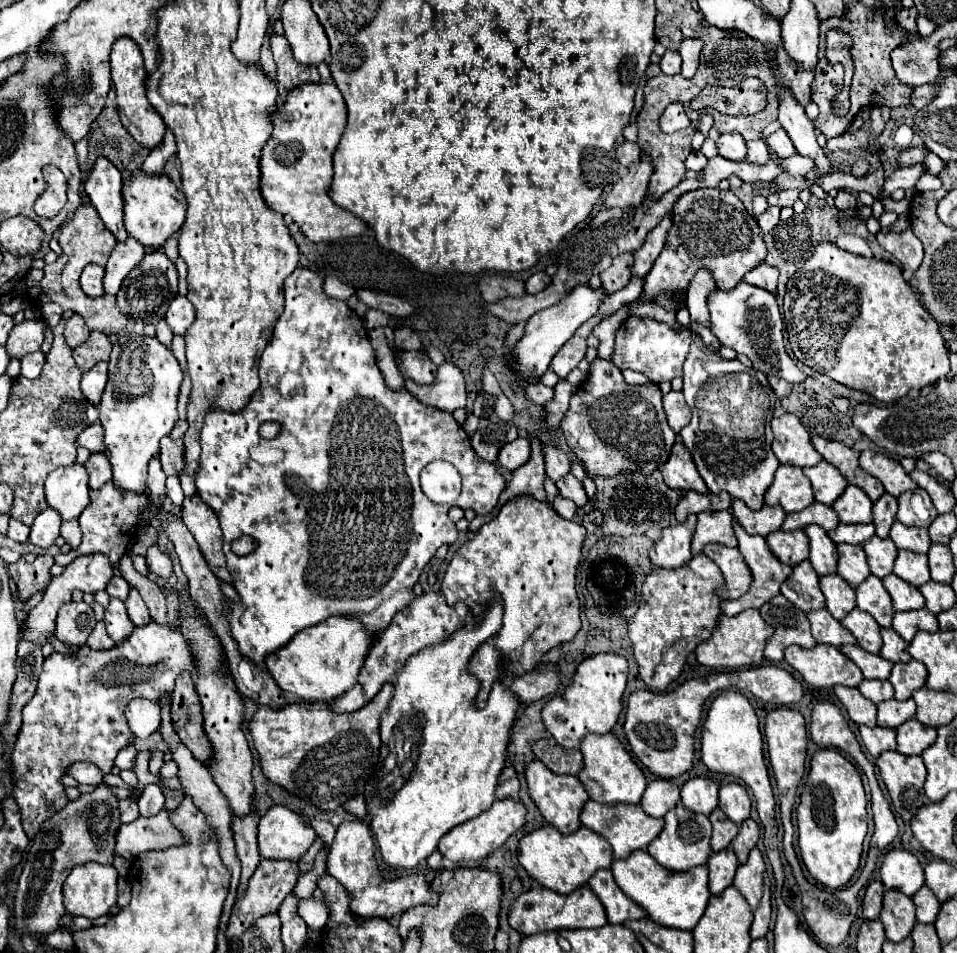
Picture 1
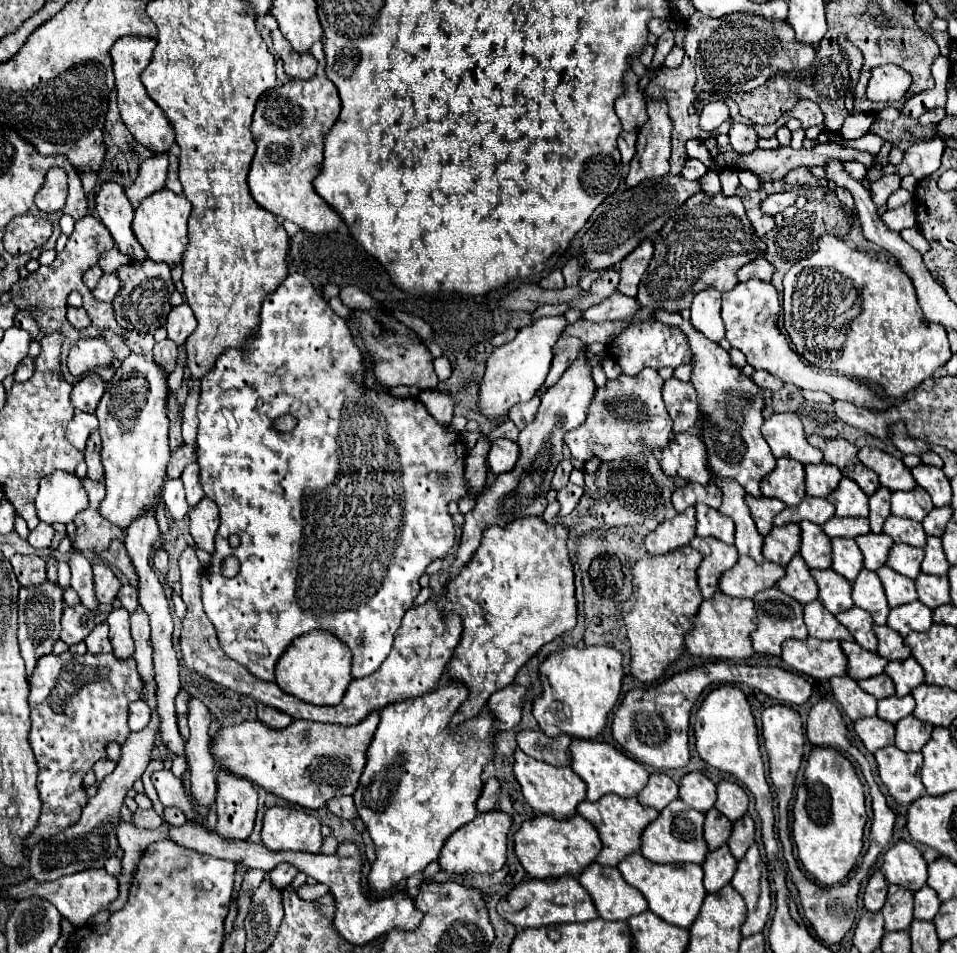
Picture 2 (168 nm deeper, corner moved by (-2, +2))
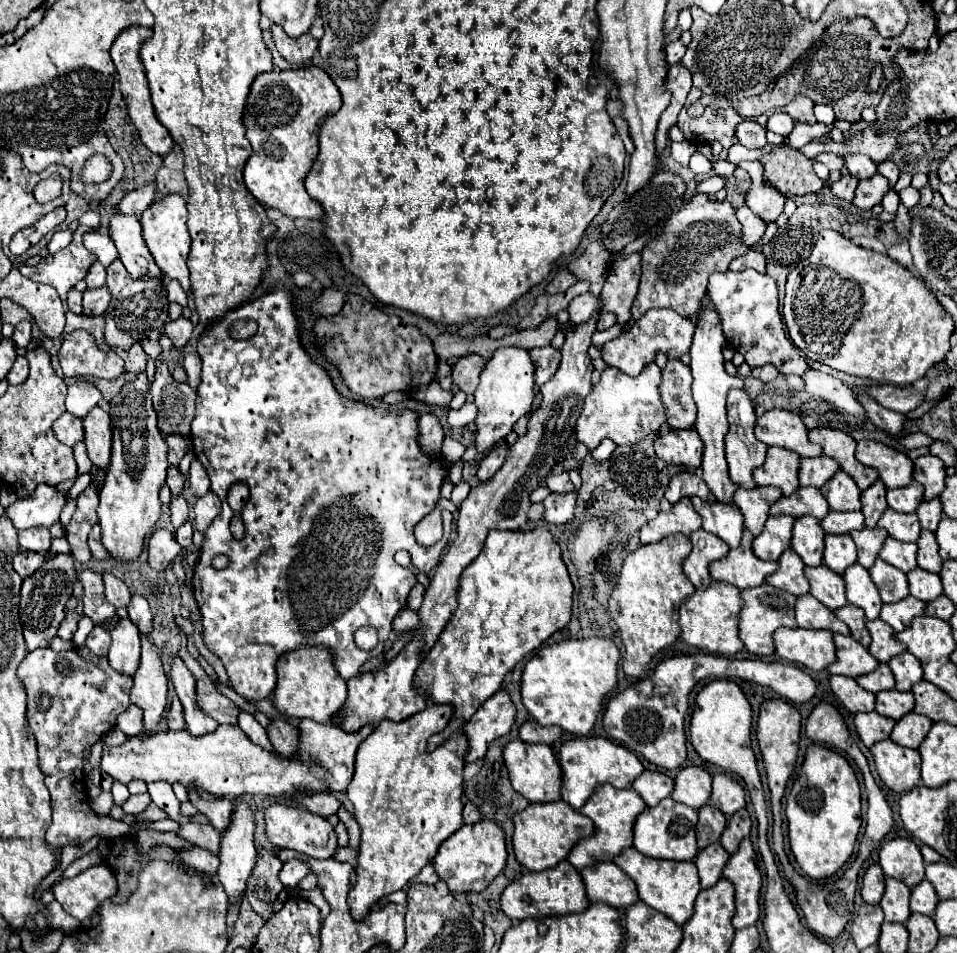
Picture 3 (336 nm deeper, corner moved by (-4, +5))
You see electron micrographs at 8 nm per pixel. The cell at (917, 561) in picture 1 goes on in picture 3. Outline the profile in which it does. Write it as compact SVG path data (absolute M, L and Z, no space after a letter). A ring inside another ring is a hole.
M888 537L882 551L880 551L880 559L884 559L886 563L890 563L890 565L902 569L904 573L908 573L908 571L918 567L916 551L918 551L916 543L902 543L898 539Z

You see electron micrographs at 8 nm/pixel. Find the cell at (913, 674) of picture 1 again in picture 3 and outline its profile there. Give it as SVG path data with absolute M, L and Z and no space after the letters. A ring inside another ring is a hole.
M902 653L898 657L892 657L888 661L888 667L892 669L892 673L896 677L896 689L900 689L900 691L910 691L912 685L922 681L922 665L910 653Z

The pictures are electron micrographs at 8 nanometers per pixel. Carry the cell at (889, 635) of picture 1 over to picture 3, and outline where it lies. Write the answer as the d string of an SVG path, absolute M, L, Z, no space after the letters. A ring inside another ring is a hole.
M876 619L876 621L866 621L866 627L868 627L870 635L872 635L872 643L870 643L868 651L870 651L878 661L884 661L884 663L886 663L886 661L890 661L892 657L902 655L902 653L906 651L906 647L904 647L900 641L896 641L894 629L892 629L888 623Z

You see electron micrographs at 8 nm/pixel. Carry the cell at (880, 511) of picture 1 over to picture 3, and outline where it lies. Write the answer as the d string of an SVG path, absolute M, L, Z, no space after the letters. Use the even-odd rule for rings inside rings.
M878 479L876 483L872 483L872 487L862 491L862 513L866 517L866 527L876 527L876 523L882 517L882 513L886 511L886 507L888 507L886 487Z

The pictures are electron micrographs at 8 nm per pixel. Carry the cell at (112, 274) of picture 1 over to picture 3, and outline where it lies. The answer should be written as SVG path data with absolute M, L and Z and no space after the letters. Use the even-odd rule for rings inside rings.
M106 285L98 289L86 289L84 291L84 315L104 315L110 303L110 291Z

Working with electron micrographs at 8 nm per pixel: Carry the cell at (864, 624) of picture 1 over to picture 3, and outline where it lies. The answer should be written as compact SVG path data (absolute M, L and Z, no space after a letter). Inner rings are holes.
M846 605L846 607L836 609L834 615L850 627L852 637L854 637L858 643L862 643L864 647L870 645L870 633L868 633L868 629L866 629L866 615L864 615L864 611L860 611L860 609L854 607L854 605Z

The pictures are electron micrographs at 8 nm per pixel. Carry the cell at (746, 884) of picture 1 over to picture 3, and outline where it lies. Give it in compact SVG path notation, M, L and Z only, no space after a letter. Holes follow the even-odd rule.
M744 839L738 853L730 857L728 865L724 867L724 877L736 887L736 915L732 919L734 929L754 925L760 917L762 875L756 867L756 851L750 839Z

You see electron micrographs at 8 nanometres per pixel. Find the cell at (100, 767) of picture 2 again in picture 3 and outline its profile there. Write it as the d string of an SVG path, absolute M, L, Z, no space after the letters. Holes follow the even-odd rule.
M302 719L300 725L300 741L298 741L298 751L292 757L284 757L274 751L266 751L260 745L252 743L246 733L238 725L218 725L214 733L202 735L202 737L192 737L188 735L186 729L182 731L158 731L154 735L148 735L144 739L130 737L124 745L120 747L110 747L102 755L102 771L106 771L110 777L116 781L128 785L132 779L142 779L146 783L150 781L180 781L182 785L190 787L196 783L198 787L214 793L214 795L224 795L224 797L240 797L244 793L262 793L262 795L274 795L274 797L294 797L296 793L300 795L310 795L310 793L322 793L322 791L346 791L354 777L354 757L360 747L360 743L374 731L372 725L364 725L360 731L348 735L344 729L332 723L316 723L310 719Z

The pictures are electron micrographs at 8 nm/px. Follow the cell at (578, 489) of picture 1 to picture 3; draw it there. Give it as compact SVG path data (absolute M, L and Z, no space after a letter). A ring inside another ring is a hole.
M576 491L570 493L550 493L544 499L544 519L556 525L562 525L574 517L574 507L576 507Z

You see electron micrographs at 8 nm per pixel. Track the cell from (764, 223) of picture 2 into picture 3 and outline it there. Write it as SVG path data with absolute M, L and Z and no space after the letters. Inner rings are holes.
M742 205L736 211L736 215L738 215L738 221L742 223L742 239L744 239L744 243L748 243L750 247L758 245L762 241L762 237L764 237L766 223L758 215L754 215L746 205Z

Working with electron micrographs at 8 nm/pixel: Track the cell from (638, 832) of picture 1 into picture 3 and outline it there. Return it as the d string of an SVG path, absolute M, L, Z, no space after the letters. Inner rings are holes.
M602 785L598 787L598 791L594 791L594 795L582 805L580 813L590 817L594 821L594 833L592 837L580 841L574 849L572 855L568 857L568 861L582 871L584 867L592 865L592 863L604 863L604 861L614 861L616 855L620 855L624 849L632 847L632 839L634 839L634 823L636 817L646 809L644 799L634 791L634 789L616 789L612 785Z

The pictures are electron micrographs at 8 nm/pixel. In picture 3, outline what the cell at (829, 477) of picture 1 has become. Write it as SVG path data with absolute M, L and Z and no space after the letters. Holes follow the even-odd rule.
M826 455L814 457L814 459L802 459L800 463L800 487L822 487L824 483L828 483L834 473L838 471L838 463Z

